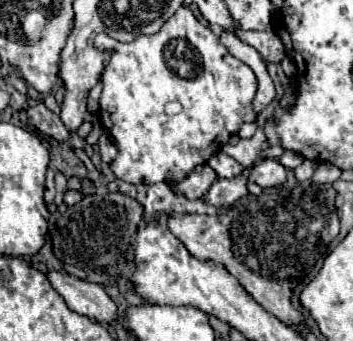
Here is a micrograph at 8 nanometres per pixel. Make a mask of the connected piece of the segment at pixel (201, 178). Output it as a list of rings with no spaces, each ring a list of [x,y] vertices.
[[[197,165],[191,171],[191,175],[187,179],[183,179],[181,183],[175,183],[173,189],[183,193],[189,199],[201,199],[209,191],[209,187],[213,185],[215,179],[217,179],[217,173],[209,165],[203,165],[203,167]]]

